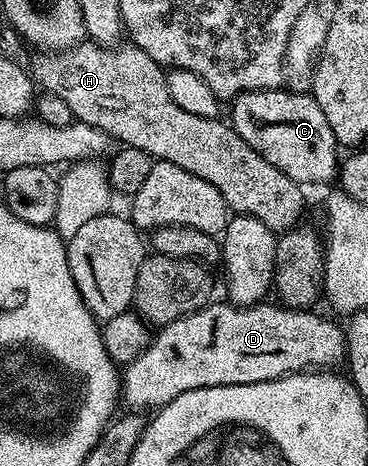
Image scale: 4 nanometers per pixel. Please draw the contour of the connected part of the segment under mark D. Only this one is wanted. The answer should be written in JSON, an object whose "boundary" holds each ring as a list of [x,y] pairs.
{"boundary":[[[210,303],[186,317],[175,319],[169,325],[160,326],[149,346],[129,365],[124,366],[121,377],[120,396],[133,411],[152,410],[183,395],[192,389],[215,387],[216,385],[250,385],[260,381],[274,381],[288,373],[321,371],[326,367],[337,367],[346,360],[345,335],[342,326],[325,317],[303,309],[286,309],[280,304],[262,303],[238,307],[232,303],[216,305]]]}

